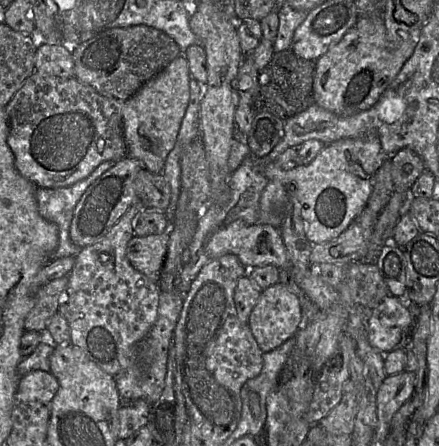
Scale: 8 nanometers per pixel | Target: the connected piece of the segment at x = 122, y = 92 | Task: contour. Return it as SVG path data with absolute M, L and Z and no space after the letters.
M145 25L111 28L72 51L74 77L104 96L125 101L181 54L175 40L156 28Z

